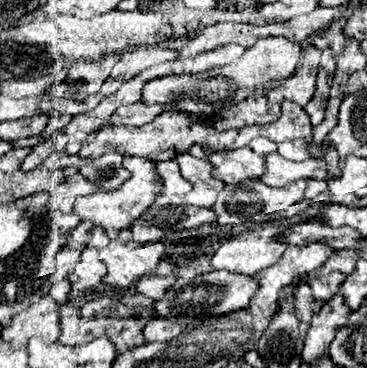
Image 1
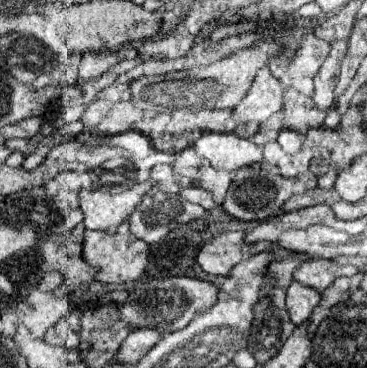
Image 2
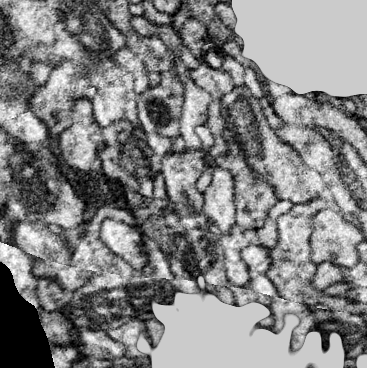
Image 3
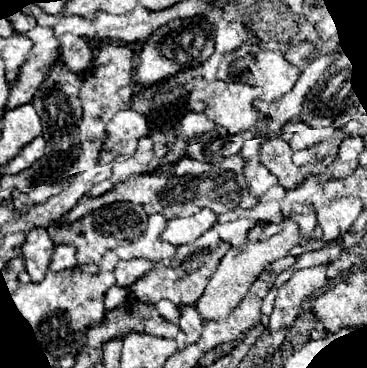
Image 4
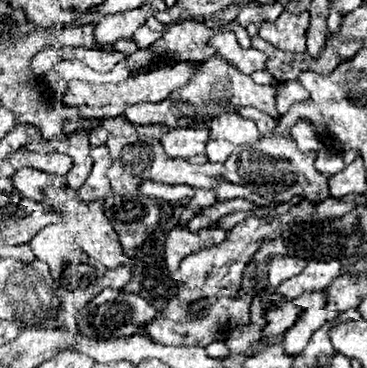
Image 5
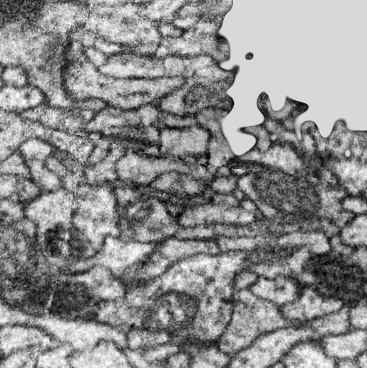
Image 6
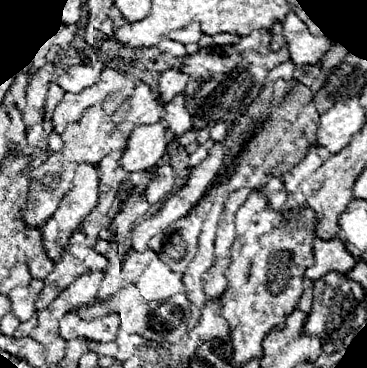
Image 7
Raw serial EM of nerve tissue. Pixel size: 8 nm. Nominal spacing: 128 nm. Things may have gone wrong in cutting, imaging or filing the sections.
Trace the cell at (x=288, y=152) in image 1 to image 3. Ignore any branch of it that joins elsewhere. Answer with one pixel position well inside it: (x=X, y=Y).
(x=258, y=259)

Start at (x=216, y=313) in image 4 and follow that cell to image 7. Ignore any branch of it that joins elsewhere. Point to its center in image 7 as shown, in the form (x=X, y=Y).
(x=85, y=195)

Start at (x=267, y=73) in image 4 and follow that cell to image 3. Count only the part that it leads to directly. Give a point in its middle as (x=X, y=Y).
(x=52, y=103)

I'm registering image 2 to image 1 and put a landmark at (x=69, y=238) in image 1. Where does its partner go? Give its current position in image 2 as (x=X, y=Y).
(x=79, y=236)

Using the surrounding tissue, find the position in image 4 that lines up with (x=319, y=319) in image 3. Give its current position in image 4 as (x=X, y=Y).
(x=65, y=313)

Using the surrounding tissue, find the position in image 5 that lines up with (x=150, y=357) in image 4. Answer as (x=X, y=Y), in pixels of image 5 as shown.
(x=285, y=36)

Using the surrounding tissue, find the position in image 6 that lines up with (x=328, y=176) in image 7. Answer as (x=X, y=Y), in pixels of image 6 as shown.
(x=264, y=316)

